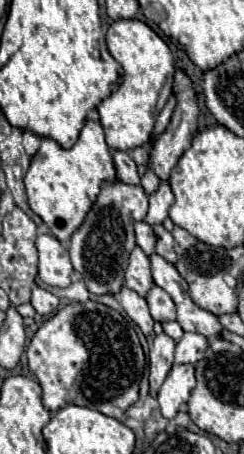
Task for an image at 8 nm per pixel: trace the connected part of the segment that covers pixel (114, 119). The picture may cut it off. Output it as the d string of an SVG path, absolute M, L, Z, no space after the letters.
M115 20L107 30L107 48L111 56L123 66L125 74L121 86L109 98L105 98L97 110L109 148L131 150L149 142L149 134L159 114L159 90L163 88L167 76L173 74L175 60L167 42L141 20Z

